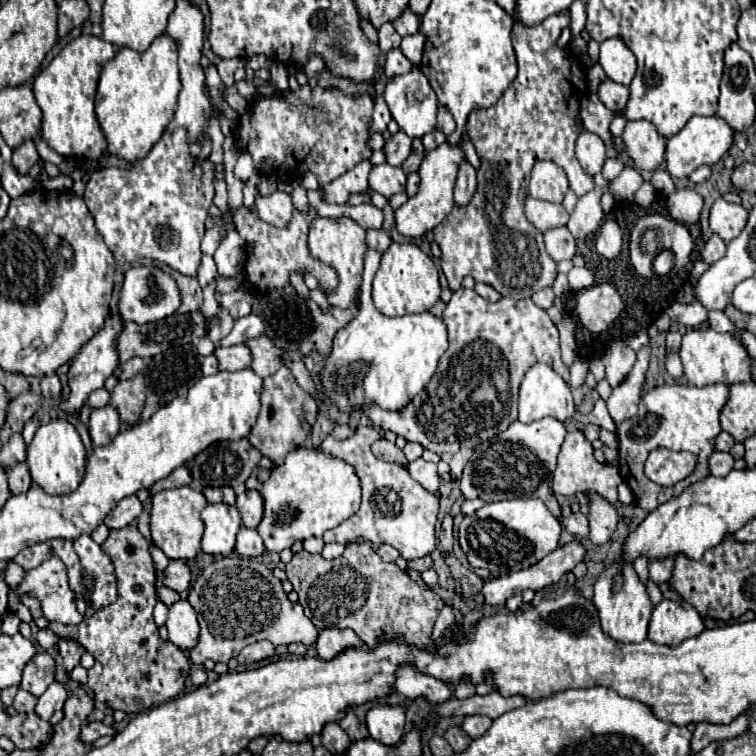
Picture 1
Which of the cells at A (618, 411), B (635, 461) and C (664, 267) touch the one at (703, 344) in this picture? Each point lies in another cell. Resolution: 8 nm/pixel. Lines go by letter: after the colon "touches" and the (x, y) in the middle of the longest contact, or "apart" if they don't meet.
A: apart
B: touches (708, 384)
C: apart

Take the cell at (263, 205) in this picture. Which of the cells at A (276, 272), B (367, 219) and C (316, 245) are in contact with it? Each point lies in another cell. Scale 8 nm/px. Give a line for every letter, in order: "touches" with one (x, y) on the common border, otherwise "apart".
A: touches (271, 223)
B: apart
C: apart

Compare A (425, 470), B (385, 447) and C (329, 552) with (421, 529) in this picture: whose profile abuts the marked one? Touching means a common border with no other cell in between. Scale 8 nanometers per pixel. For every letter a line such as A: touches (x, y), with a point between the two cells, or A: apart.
A: touches (418, 482)
B: touches (386, 461)
C: touches (335, 542)

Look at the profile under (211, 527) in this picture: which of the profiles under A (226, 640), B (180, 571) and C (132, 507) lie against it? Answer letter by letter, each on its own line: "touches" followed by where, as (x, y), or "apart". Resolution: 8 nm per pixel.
A: touches (224, 556)
B: apart
C: apart

